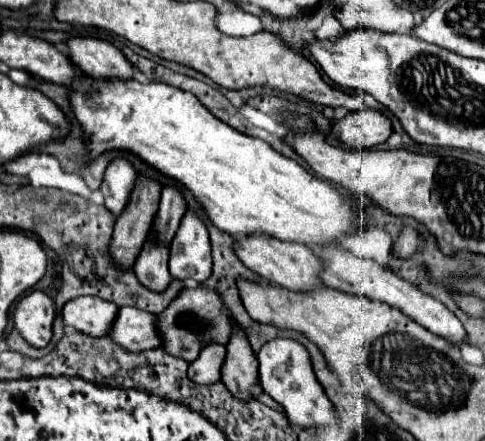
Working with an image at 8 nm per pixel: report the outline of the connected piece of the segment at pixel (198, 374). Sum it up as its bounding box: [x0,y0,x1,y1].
[189,343,225,383]

